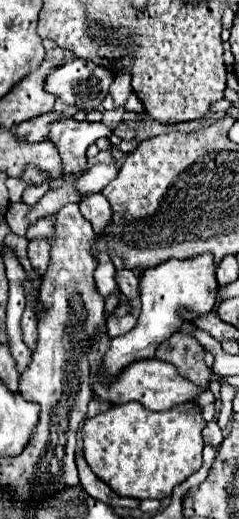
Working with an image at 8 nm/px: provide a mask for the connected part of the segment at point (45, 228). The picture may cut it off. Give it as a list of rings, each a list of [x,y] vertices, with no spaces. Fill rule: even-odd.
[[[54,215],[52,217],[44,217],[39,219],[32,227],[27,230],[26,238],[28,241],[37,239],[38,237],[46,237],[48,241],[52,241],[52,221],[54,221]]]

